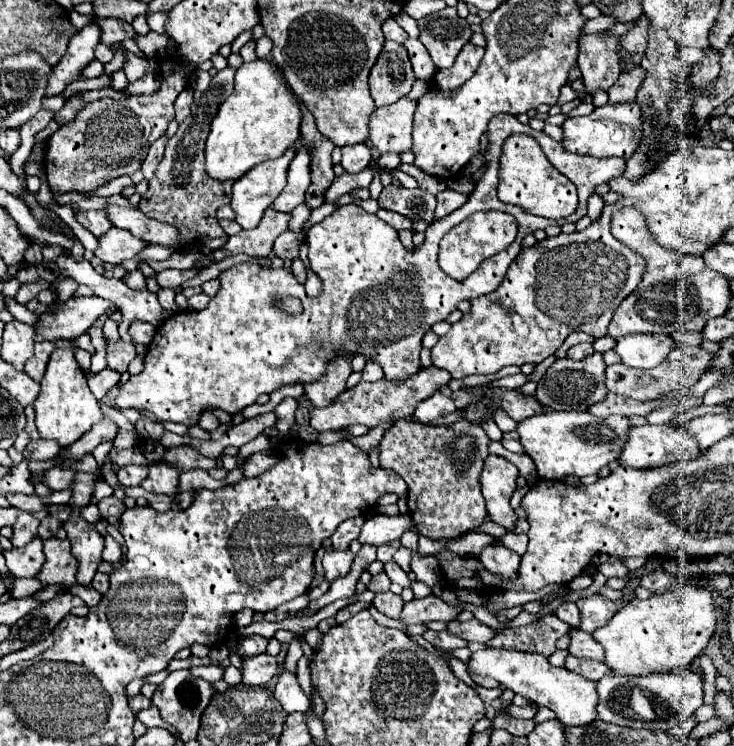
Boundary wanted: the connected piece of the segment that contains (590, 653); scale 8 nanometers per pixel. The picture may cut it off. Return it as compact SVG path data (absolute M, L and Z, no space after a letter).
M570 629L568 653L574 655L574 657L602 661L602 649L600 649L600 645L594 641L594 637L590 633L584 633L582 629Z

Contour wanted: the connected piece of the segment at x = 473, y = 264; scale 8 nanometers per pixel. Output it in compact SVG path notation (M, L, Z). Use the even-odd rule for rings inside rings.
M498 211L474 213L474 215L466 217L462 223L458 223L456 227L452 227L442 237L440 251L438 251L438 263L446 275L450 275L456 281L464 281L470 273L474 273L480 267L480 263L484 259L488 259L494 253L508 247L514 237L516 237L516 219L514 217L510 217L506 213L498 213ZM474 243L476 243L476 249L474 249Z

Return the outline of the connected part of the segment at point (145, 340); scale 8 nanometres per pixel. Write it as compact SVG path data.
M134 321L130 325L130 335L134 339L134 343L142 343L142 345L148 345L152 341L156 333L156 327L150 325L150 323L144 323L144 321Z

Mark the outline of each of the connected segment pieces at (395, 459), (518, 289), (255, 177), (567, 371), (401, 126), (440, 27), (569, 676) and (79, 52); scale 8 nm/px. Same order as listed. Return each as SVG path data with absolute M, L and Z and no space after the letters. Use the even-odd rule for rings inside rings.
M400 419L384 435L380 441L380 465L396 471L406 481L408 511L420 535L430 539L456 539L476 531L484 523L486 505L480 491L480 471L488 455L488 443L490 439L484 429L466 419L440 427L426 427Z
M604 205L600 219L592 221L588 229L568 235L560 233L558 237L546 237L532 247L524 247L510 265L502 285L494 293L472 299L470 311L464 313L464 317L456 321L452 329L432 347L432 363L440 369L446 369L454 379L480 373L492 375L506 365L542 363L546 357L554 355L554 351L572 331L584 331L594 339L604 337L616 307L636 289L644 273L644 257L626 249L610 233L610 217L614 211L614 205Z
M290 147L284 157L272 159L272 161L264 161L264 165L256 165L252 167L252 173L246 173L240 181L234 183L232 187L232 209L236 211L236 221L244 227L244 229L252 229L260 223L260 217L264 215L266 207L280 195L280 191L286 185L286 171L290 161L296 155L296 147Z
M592 353L590 357L582 361L572 361L572 359L556 359L546 375L538 381L538 389L534 393L536 401L550 409L550 411L586 411L590 405L602 401L608 393L604 381L606 381L606 363L602 353Z
M402 97L388 107L378 107L372 113L370 121L370 141L372 145L384 153L402 149L410 149L412 145L412 121L414 121L416 101Z
M446 7L438 13L418 19L418 29L418 39L424 43L438 69L450 67L460 49L472 37L470 25L458 15L456 7Z
M484 649L476 651L468 663L468 671L476 673L480 677L492 677L502 687L512 689L514 693L520 693L528 701L534 701L542 707L552 709L560 723L570 725L588 725L590 721L596 721L598 711L598 691L596 683L590 679L584 679L582 675L576 675L564 667L552 667L546 657L540 657L538 653L522 653L522 651L508 651L508 649Z
M92 21L88 27L80 29L76 37L72 37L66 55L52 67L46 83L44 97L62 95L66 85L76 81L82 75L82 69L94 59L94 47L100 43L100 29Z

